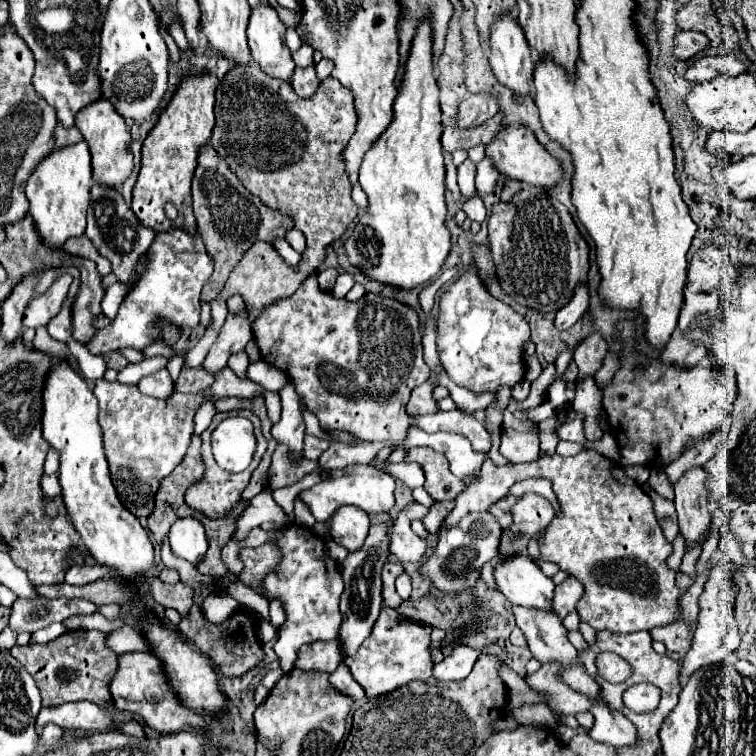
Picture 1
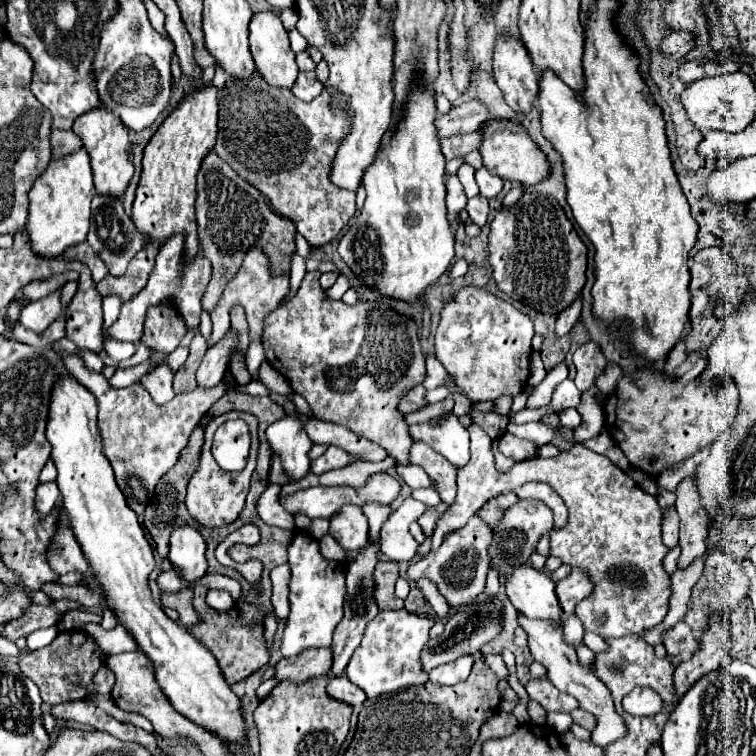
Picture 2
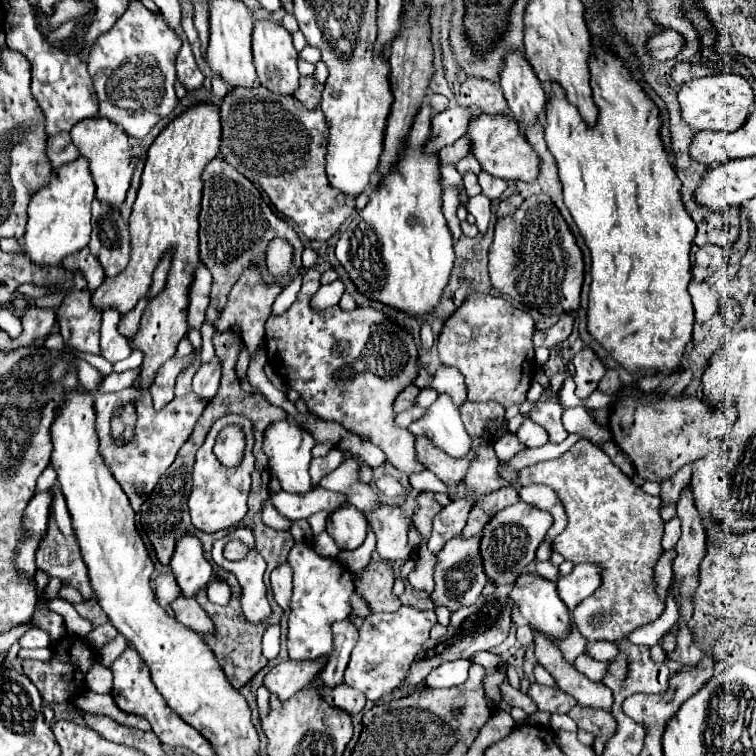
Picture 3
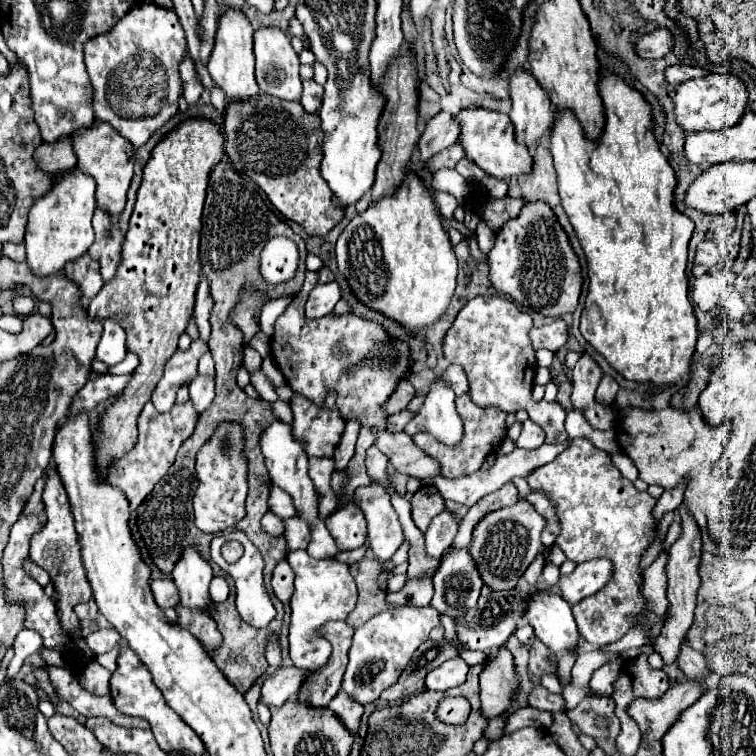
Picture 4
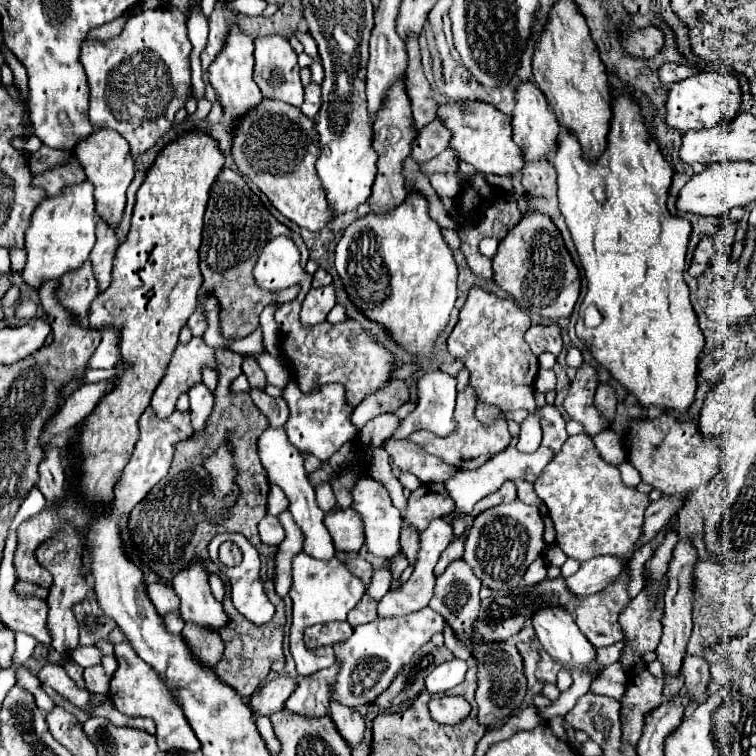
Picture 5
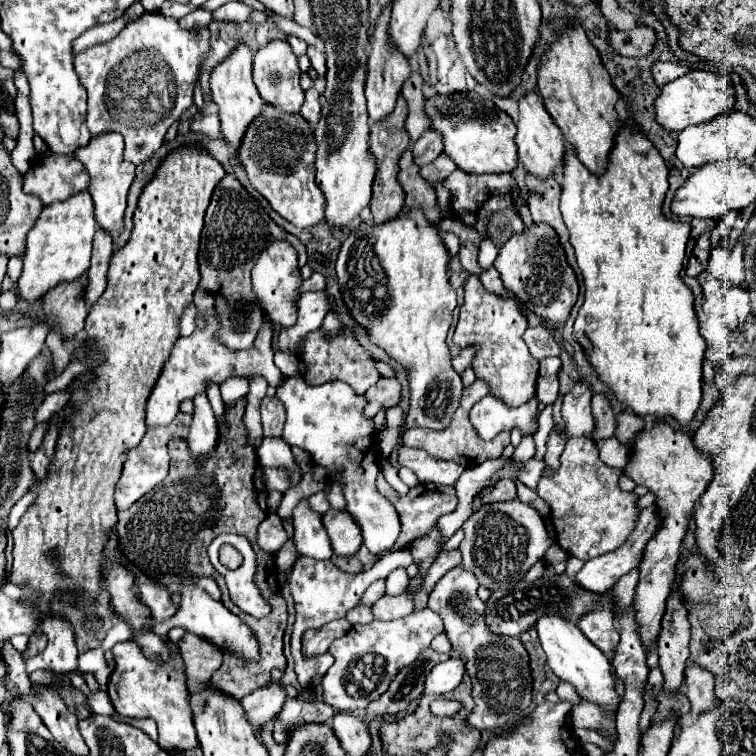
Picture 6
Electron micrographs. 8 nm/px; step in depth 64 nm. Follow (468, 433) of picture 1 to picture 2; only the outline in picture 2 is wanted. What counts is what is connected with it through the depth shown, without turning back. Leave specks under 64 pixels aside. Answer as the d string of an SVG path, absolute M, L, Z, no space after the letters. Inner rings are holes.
M470 424L468 432L472 440L472 460L466 468L458 472L458 494L450 510L444 516L440 516L436 524L436 530L432 534L432 550L442 544L448 532L462 528L468 522L468 518L474 516L492 498L510 492L522 486L524 482L546 482L556 490L556 494L564 500L568 508L566 526L550 530L550 556L560 558L562 564L568 564L572 568L582 568L590 576L590 582L594 584L592 594L586 600L578 602L576 606L576 616L582 620L584 630L594 632L602 638L608 636L620 638L628 634L646 632L664 620L664 616L668 614L672 584L670 584L670 574L666 574L662 566L662 560L670 548L666 548L660 538L660 506L656 496L646 494L624 470L612 464L606 456L596 454L582 444L574 444L570 452L562 452L554 458L532 458L532 460L516 462L514 468L510 468L508 472L498 472L494 468L494 456L491 451L492 438L478 424Z

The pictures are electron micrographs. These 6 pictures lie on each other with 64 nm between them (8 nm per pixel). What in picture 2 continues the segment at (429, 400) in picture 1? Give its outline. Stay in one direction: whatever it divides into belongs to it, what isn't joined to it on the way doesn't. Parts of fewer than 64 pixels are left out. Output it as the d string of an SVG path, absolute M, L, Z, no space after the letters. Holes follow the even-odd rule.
M416 386L412 388L402 400L400 400L400 412L408 414L408 412L416 412L420 408L426 406L426 388L424 386Z

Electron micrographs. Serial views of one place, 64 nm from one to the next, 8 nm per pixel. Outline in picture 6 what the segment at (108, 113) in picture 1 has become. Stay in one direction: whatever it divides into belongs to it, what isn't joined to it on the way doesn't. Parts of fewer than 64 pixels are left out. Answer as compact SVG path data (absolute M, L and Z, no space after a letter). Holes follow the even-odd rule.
M104 132L100 136L94 136L88 146L76 150L78 160L86 166L90 174L90 186L88 192L94 200L94 216L96 222L110 234L120 234L124 228L124 210L126 210L126 196L128 188L134 180L134 164L124 160L124 138L116 132Z

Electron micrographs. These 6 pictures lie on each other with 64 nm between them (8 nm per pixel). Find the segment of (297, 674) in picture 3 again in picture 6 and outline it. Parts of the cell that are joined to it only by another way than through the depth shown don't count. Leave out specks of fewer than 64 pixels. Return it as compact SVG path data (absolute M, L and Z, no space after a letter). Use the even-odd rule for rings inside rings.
M272 682L264 688L258 688L256 692L252 692L250 696L246 696L244 700L240 700L240 704L246 710L246 716L250 720L250 724L260 730L266 722L272 720L272 716L276 716L286 700L286 690Z

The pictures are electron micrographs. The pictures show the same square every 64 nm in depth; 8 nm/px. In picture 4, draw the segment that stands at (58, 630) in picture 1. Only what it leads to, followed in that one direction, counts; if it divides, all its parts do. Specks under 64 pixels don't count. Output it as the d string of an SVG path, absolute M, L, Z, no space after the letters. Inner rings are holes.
M24 628L22 632L18 632L18 636L14 640L14 648L16 648L16 654L8 666L8 676L16 676L24 658L28 658L30 654L34 654L42 648L42 636L34 630Z

